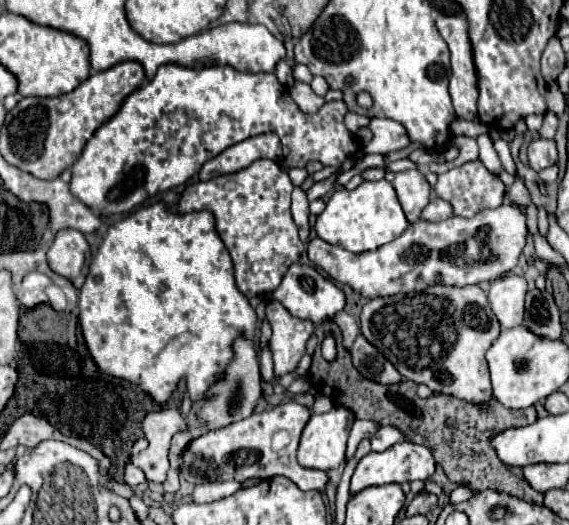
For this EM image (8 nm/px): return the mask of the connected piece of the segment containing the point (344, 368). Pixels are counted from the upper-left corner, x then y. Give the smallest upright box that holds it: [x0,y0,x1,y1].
[308,320,542,504]

